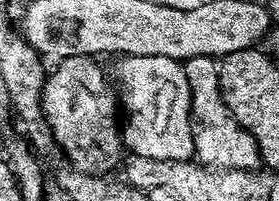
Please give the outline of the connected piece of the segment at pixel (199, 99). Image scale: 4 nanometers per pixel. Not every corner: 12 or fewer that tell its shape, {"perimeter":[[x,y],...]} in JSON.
{"perimeter":[[215,58],[183,62],[201,166],[257,170],[260,151],[228,107]]}

